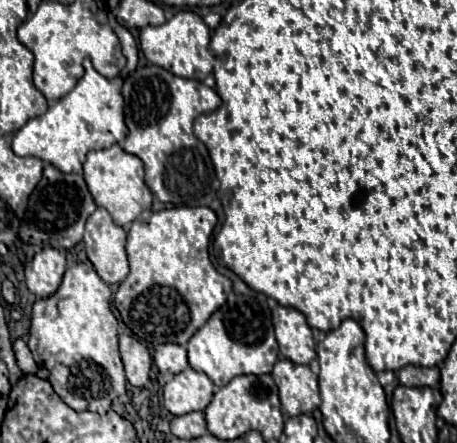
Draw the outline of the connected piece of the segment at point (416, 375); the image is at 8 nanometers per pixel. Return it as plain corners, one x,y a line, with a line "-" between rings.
406,366
398,372
398,380
404,386
436,386
440,380
440,370
434,368
420,368
420,366

